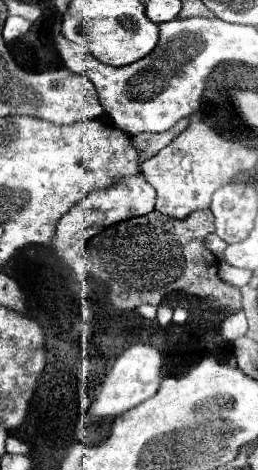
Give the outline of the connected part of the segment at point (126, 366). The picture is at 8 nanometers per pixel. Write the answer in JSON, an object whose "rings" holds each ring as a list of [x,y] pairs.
{"rings":[[[132,345],[128,347],[116,361],[114,367],[110,369],[110,373],[106,375],[100,395],[94,399],[90,413],[102,419],[110,419],[110,417],[118,417],[122,413],[126,413],[128,409],[140,405],[142,401],[150,399],[158,387],[160,387],[160,379],[162,379],[162,355],[158,349],[150,347],[150,345]]]}

